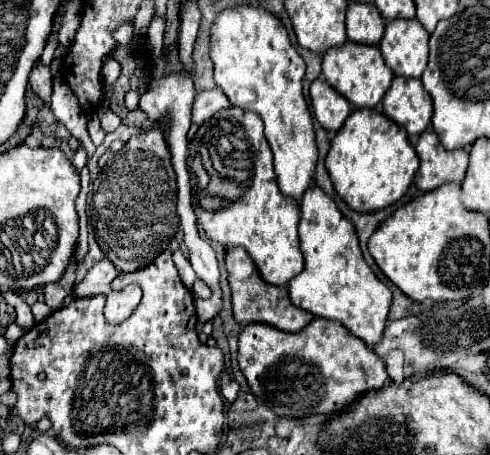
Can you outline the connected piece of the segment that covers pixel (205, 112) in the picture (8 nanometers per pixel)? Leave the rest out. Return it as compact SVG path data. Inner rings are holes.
M215 88L215 90L207 90L207 92L199 92L195 96L195 102L193 102L193 124L201 124L205 122L207 118L211 118L215 112L223 110L223 108L229 108L229 100L227 96Z

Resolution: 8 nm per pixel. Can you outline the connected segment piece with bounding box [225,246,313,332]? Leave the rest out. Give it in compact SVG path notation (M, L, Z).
M241 246L227 250L225 268L227 268L227 274L229 274L229 286L231 286L233 318L241 326L251 324L251 322L265 322L265 324L271 324L271 326L285 330L285 332L299 332L313 320L313 316L309 312L299 310L297 306L291 304L285 288L277 288L277 286L271 286L271 284L261 280L251 256Z

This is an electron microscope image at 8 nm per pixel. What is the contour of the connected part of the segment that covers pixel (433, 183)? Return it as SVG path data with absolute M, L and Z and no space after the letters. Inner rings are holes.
M425 130L419 136L415 152L421 162L415 174L415 186L419 190L429 192L447 182L461 184L461 180L465 178L469 154L461 148L445 150L433 130Z

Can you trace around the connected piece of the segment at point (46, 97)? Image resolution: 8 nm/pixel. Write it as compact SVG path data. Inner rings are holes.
M37 64L29 76L29 84L33 88L33 92L45 102L49 104L51 102L51 94L53 94L53 88L51 88L51 72L47 66L41 66Z

